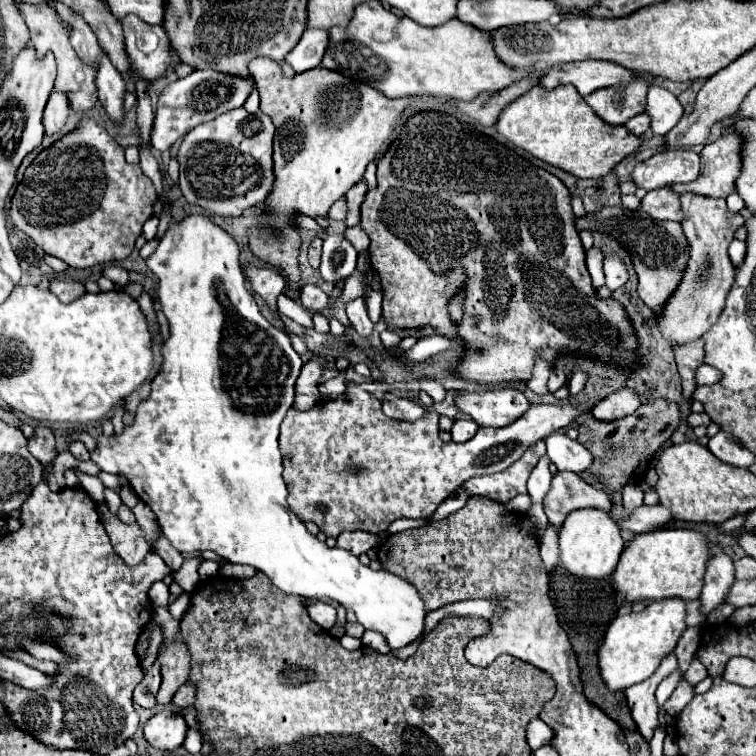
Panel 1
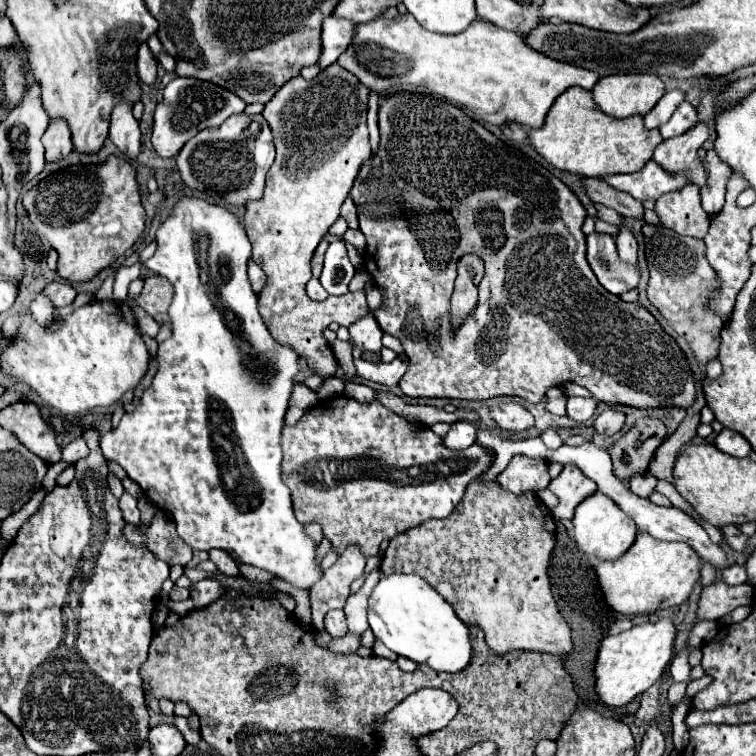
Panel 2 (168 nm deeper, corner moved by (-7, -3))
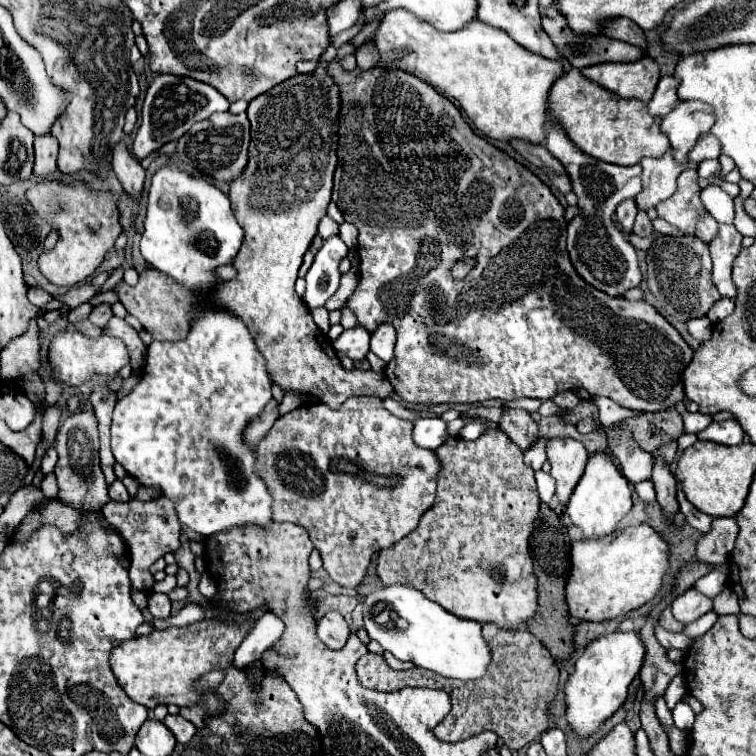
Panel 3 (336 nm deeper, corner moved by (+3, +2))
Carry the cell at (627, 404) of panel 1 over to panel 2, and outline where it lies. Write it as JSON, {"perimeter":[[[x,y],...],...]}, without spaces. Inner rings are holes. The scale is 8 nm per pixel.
{"perimeter":[[[606,409],[606,411],[602,411],[598,415],[598,419],[594,421],[592,427],[600,435],[614,435],[614,433],[618,433],[622,429],[622,425],[624,425],[624,415],[616,413],[612,409]]]}

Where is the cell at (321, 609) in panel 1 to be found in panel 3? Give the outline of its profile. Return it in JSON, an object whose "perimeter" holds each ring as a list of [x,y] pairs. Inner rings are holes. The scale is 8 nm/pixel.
{"perimeter":[[[330,610],[326,612],[320,620],[318,620],[318,628],[316,628],[316,634],[318,638],[332,650],[340,650],[348,636],[350,636],[350,630],[348,630],[348,622],[342,618],[340,612],[336,610]]]}

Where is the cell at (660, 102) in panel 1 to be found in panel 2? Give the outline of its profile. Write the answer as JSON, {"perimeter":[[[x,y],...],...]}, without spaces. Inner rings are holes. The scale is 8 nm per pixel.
{"perimeter":[[[684,101],[684,103],[680,103],[680,107],[674,111],[672,119],[660,127],[660,133],[662,133],[664,139],[678,137],[678,135],[686,133],[688,129],[692,129],[696,123],[698,123],[698,113],[696,113],[696,109],[694,109],[688,101]]]}

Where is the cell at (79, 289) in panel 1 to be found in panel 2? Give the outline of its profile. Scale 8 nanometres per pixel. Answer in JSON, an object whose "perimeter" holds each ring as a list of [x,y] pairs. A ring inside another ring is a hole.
{"perimeter":[[[54,281],[54,283],[46,285],[44,295],[46,295],[56,307],[64,307],[64,305],[70,305],[70,303],[74,301],[76,291],[74,291],[74,287],[68,285],[68,283],[56,283],[56,281]]]}

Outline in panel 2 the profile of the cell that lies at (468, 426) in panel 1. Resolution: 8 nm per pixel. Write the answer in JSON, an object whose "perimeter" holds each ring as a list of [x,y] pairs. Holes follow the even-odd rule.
{"perimeter":[[[468,421],[452,423],[450,431],[442,437],[442,443],[448,449],[456,449],[456,451],[468,449],[474,441],[476,441],[476,427],[472,423],[468,423]]]}

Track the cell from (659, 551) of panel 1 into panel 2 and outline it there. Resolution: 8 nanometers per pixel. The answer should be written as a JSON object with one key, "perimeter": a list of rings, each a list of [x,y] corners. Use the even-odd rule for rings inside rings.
{"perimeter":[[[638,533],[632,549],[614,561],[598,561],[596,577],[606,605],[622,615],[650,615],[684,603],[694,583],[700,579],[700,557],[690,545],[678,541],[660,541],[648,533]]]}

